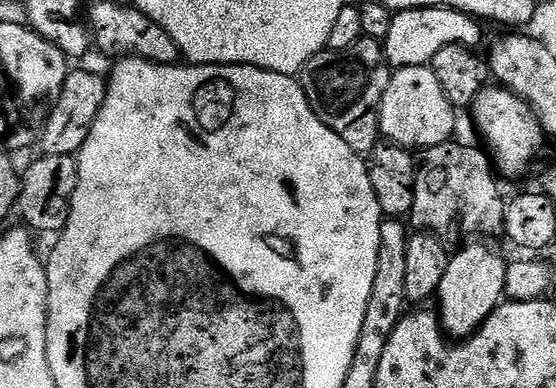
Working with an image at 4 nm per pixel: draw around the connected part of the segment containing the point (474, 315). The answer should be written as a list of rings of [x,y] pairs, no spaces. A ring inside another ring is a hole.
[[[471,241],[462,249],[459,249],[464,249],[464,251],[459,251],[456,255],[454,252],[447,260],[445,278],[441,280],[441,285],[439,286],[439,294],[437,296],[439,322],[443,324],[444,332],[455,341],[462,341],[474,335],[481,324],[499,308],[499,304],[504,302],[505,299],[503,290],[505,289],[505,273],[507,272],[508,260],[506,258],[502,259],[493,248],[486,247],[483,243],[486,242]]]

